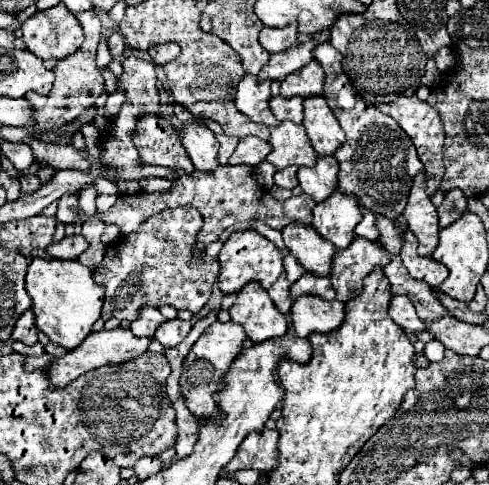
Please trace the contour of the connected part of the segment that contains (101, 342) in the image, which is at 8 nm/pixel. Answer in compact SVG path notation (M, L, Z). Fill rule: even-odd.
M122 327L110 329L110 331L108 331L108 329L102 329L102 331L96 331L96 333L90 333L76 349L68 351L68 353L62 355L62 357L56 357L56 359L48 365L46 373L48 373L48 379L52 381L52 385L54 385L56 389L64 389L66 385L70 385L76 377L80 377L80 375L86 373L86 371L98 369L98 367L108 365L108 363L114 363L114 365L116 365L116 363L124 363L124 361L128 361L128 359L132 359L132 357L144 353L144 351L148 349L148 343L150 343L150 339L132 337L132 331L130 331L130 329L122 329Z

